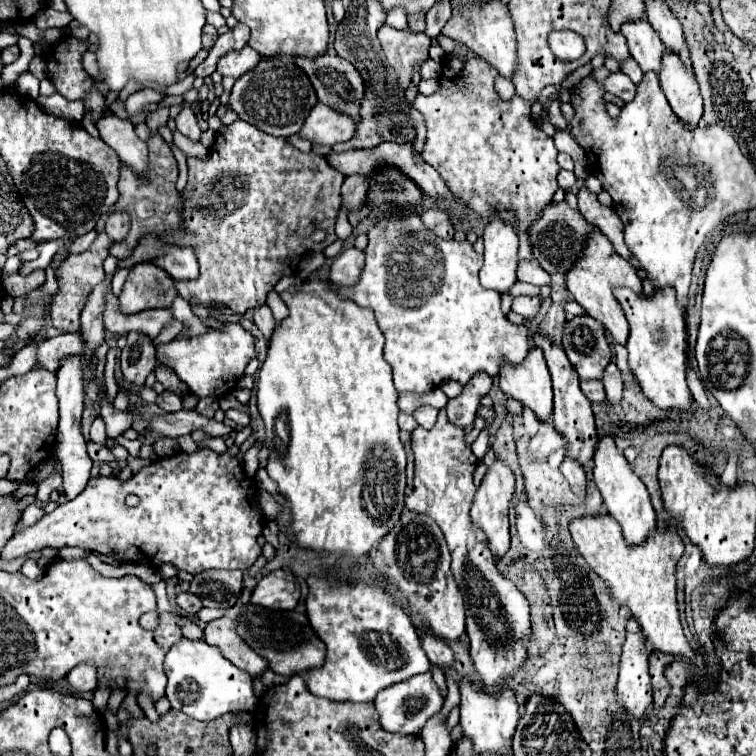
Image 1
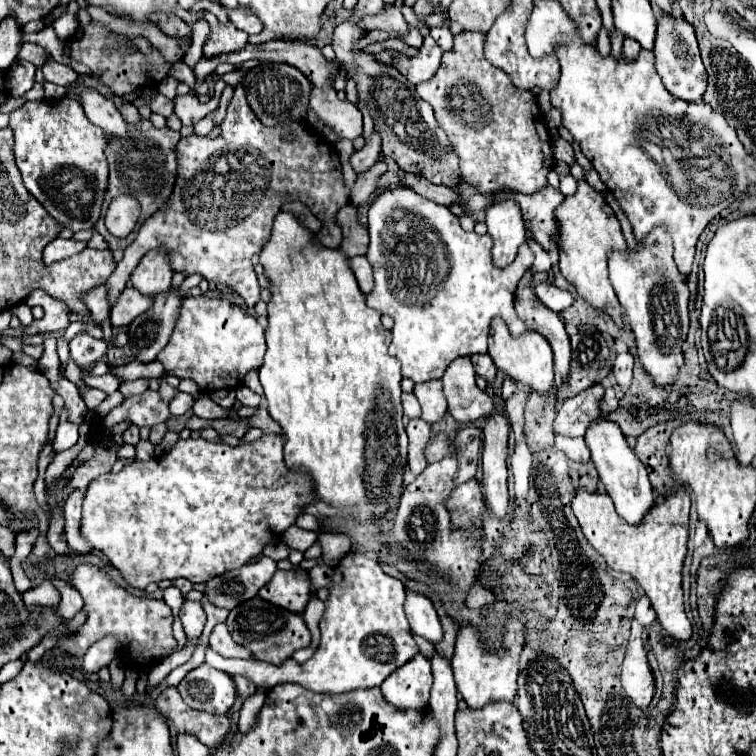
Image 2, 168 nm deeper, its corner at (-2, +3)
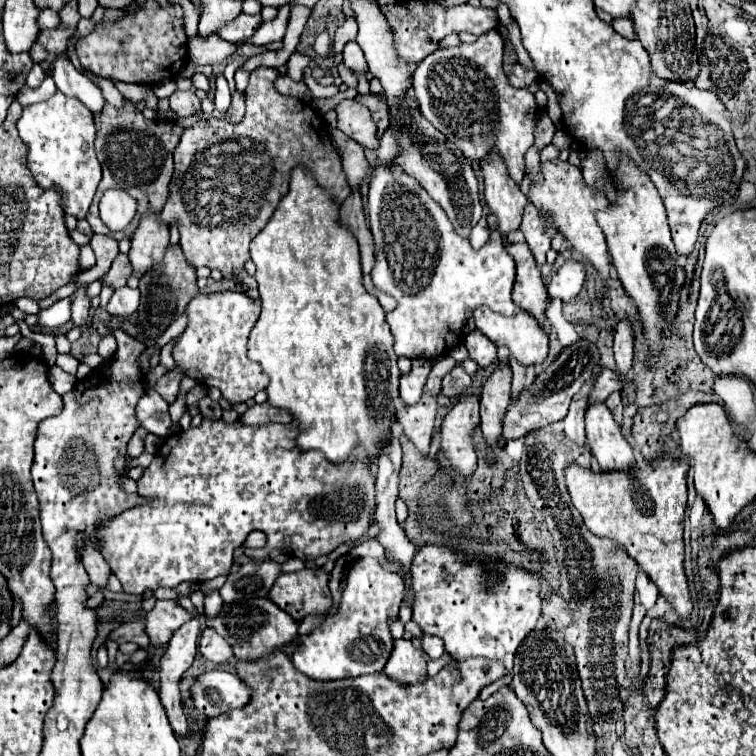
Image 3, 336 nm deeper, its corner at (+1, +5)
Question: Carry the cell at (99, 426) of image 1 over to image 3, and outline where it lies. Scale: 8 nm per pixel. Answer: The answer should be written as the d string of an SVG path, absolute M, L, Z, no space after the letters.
M147 391L137 403L137 421L149 433L157 437L165 437L171 427L169 419L169 405L157 391Z

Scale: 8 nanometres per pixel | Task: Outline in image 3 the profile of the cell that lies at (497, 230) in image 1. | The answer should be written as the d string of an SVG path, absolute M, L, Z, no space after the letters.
M491 153L481 169L485 179L485 203L489 207L489 213L497 217L497 229L501 237L507 239L511 231L519 229L527 199L521 193L519 185L507 175L507 169L499 155Z

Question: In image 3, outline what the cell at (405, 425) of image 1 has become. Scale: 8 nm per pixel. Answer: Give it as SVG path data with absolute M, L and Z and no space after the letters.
M415 361L413 363L413 369L411 373L407 375L401 375L401 399L405 405L417 405L419 399L421 399L421 393L423 393L423 385L425 385L425 379L431 371L433 363L431 361Z

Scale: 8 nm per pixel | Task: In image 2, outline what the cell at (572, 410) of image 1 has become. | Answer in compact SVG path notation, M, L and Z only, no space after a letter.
M526 271L522 281L518 283L516 297L514 297L514 309L528 329L538 331L540 335L548 339L554 351L554 381L556 385L562 385L570 369L570 339L564 331L564 323L558 317L558 313L550 311L536 297L534 287L532 287L532 271Z

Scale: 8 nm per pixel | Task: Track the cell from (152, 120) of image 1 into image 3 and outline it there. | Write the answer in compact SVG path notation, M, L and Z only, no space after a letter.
M197 35L189 41L189 61L195 65L215 65L227 61L233 53L237 53L239 47L241 43L223 41L219 35L207 39Z

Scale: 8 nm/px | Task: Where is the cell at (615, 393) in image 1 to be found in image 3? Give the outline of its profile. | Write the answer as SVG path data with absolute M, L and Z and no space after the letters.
M621 321L615 327L613 353L615 353L615 361L617 361L617 373L621 377L625 377L631 371L631 361L633 361L633 335L631 335L629 321Z

